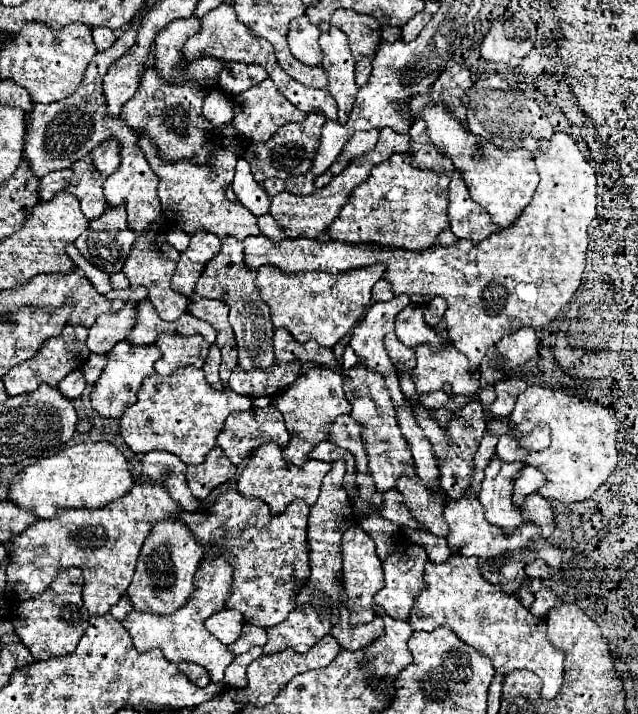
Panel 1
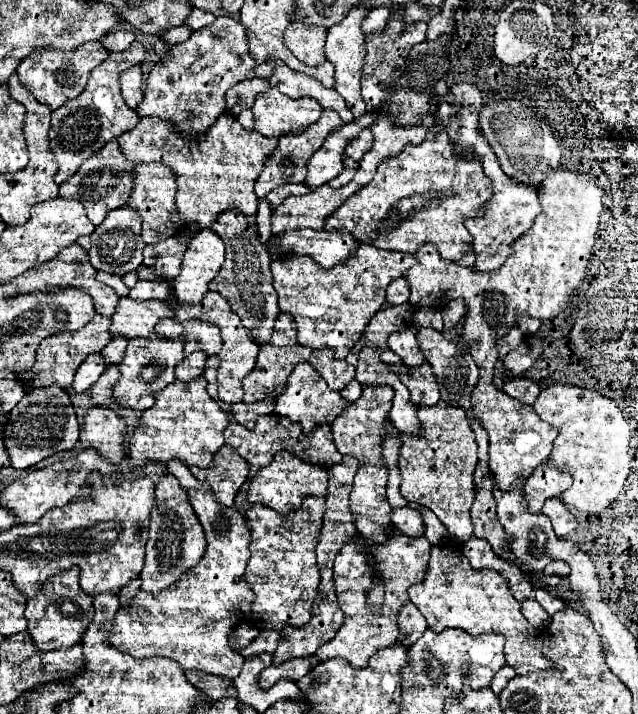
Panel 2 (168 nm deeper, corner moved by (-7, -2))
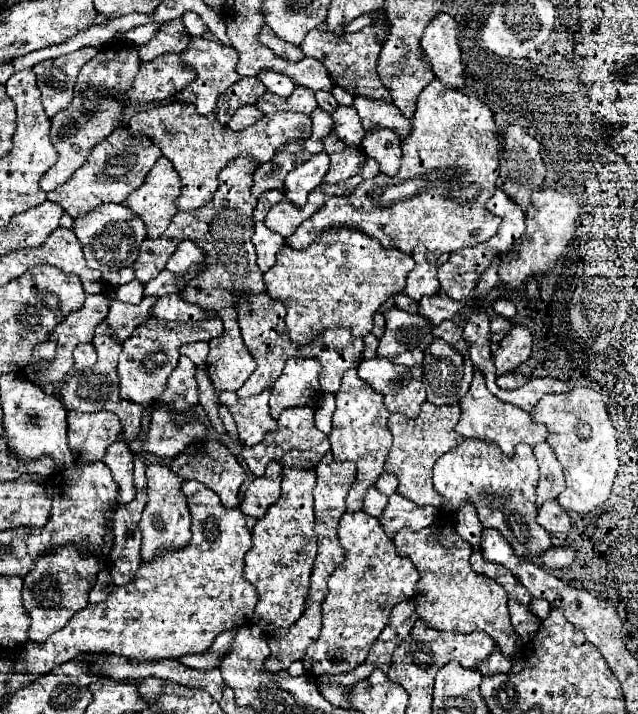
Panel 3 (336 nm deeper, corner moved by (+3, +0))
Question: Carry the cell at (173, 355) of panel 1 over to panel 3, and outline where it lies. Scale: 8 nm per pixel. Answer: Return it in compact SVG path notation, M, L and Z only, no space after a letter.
M180 356L178 366L168 378L166 392L158 396L158 402L164 402L178 412L186 412L194 404L198 404L198 388L196 388L194 370L196 370L194 362L186 356Z

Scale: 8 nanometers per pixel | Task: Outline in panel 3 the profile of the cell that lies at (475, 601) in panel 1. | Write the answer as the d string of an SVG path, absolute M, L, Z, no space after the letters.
M438 518L436 524L420 532L402 528L394 536L398 552L408 556L418 568L418 572L422 572L416 584L416 594L414 594L416 612L432 628L440 628L448 632L462 632L462 634L482 630L490 634L496 640L500 652L510 662L514 662L524 642L522 638L518 638L518 632L514 630L510 622L506 590L492 578L484 578L482 574L472 572L470 562L468 562L472 546L464 542L452 528L454 528L452 520Z

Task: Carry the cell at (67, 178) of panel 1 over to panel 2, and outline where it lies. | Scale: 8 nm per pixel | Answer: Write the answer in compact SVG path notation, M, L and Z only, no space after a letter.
M112 138L100 152L94 152L94 156L88 158L80 166L76 176L72 176L68 182L60 184L60 196L76 198L76 200L84 202L88 220L94 226L98 226L110 210L122 208L128 202L132 188L134 188L134 172L136 172L136 164L128 164L126 156L122 156L122 152L120 152L118 140Z

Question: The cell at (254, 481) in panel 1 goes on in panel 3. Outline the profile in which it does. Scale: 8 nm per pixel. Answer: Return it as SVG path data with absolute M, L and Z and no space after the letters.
M272 460L266 466L264 476L258 476L244 492L240 510L252 518L260 518L266 512L266 508L270 508L280 498L280 476L282 464Z

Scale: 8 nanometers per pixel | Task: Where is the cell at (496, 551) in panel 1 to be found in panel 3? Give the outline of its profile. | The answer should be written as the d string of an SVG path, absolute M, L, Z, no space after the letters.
M468 438L462 446L442 454L434 464L434 488L446 498L444 512L458 512L466 500L472 500L482 526L500 530L522 560L538 558L540 550L552 546L548 532L536 522L536 482L538 464L532 448L526 444L520 444L514 458L508 458L494 444Z

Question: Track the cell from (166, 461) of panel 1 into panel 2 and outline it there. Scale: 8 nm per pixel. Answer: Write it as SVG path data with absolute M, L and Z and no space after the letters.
M170 460L166 470L176 476L186 490L204 528L208 546L200 562L176 584L156 596L140 590L132 604L122 606L110 628L110 644L134 658L166 656L176 660L182 670L196 668L234 680L242 670L244 658L228 648L228 636L238 624L250 618L250 606L254 600L254 592L244 580L244 570L250 558L250 528L240 512L218 504L208 484L196 480L180 460Z

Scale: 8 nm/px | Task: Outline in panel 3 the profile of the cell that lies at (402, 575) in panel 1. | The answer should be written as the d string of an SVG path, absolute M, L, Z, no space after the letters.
M346 512L340 518L338 524L338 540L344 550L344 562L336 566L336 570L328 576L328 594L322 602L322 612L324 612L324 622L322 622L322 634L318 642L314 642L306 654L304 654L304 668L306 672L312 670L312 674L342 674L354 670L358 664L362 664L368 658L370 644L378 638L382 628L386 626L390 618L390 610L402 602L408 600L410 596L416 594L416 582L418 582L418 570L412 564L410 558L400 556L396 552L394 540L384 532L382 524L378 518L368 516L364 512Z

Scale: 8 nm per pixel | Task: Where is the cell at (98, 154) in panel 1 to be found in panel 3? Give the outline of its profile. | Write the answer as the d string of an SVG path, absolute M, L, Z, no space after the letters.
M172 102L134 114L128 122L128 130L132 136L150 138L162 150L162 156L166 156L174 164L174 170L182 178L182 188L180 188L180 196L176 198L176 208L196 210L206 202L210 202L212 194L218 188L218 174L228 162L232 162L238 156L250 156L254 158L254 162L262 164L270 160L282 144L296 138L310 136L312 132L310 124L312 124L310 116L286 112L286 114L264 116L248 130L234 132L228 126L220 124L214 114L200 116L192 106Z

